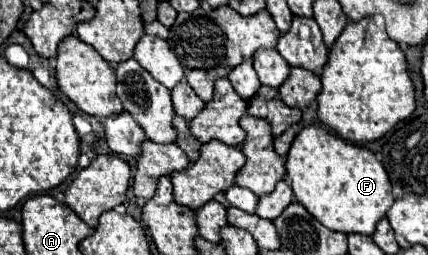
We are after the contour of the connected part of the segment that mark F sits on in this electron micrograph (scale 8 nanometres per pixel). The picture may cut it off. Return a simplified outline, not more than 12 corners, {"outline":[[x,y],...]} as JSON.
{"outline":[[324,127],[288,181],[330,231],[372,235],[394,203],[376,155]]}

